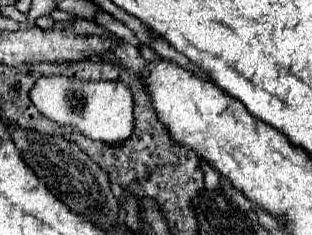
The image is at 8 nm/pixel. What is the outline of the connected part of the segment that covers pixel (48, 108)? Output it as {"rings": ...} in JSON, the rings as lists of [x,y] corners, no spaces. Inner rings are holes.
{"rings":[[[42,77],[30,91],[30,99],[36,109],[62,125],[78,127],[86,137],[104,141],[104,143],[122,143],[130,137],[132,131],[132,95],[124,83],[118,81],[80,81],[70,77]]]}

